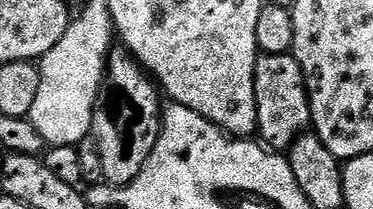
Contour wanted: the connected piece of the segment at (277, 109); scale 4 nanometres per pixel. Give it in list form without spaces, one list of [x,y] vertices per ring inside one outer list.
[[[292,53],[261,54],[258,57],[255,64],[255,104],[257,134],[270,151],[288,151],[298,136],[310,129],[309,97],[305,77]]]

